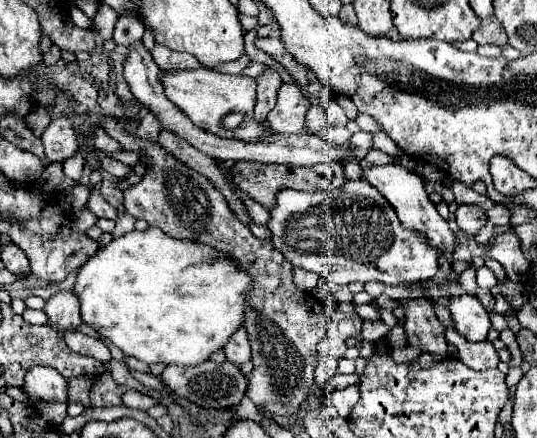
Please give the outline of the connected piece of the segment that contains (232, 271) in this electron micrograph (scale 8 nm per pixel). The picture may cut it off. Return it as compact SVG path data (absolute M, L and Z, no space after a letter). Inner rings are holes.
M148 228L144 232L130 232L124 234L120 238L114 238L108 246L104 246L102 250L98 250L94 256L88 258L88 262L84 266L80 266L76 284L74 284L74 292L80 298L80 314L82 320L86 324L90 324L96 332L100 332L104 338L108 338L114 346L118 346L124 354L134 356L146 364L178 364L178 366L198 366L202 362L206 362L216 350L222 350L226 346L226 342L230 340L230 334L234 334L234 330L238 330L244 324L244 316L246 310L250 308L248 304L248 296L250 296L250 286L252 286L252 278L248 274L244 274L244 270L240 270L230 258L226 256L218 256L218 252L208 245L198 244L194 240L178 240L168 236L166 232L158 230L158 228Z

